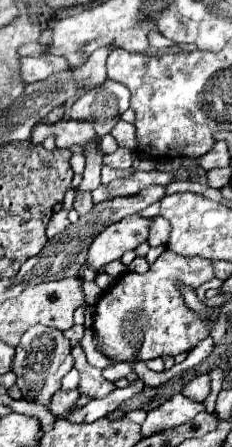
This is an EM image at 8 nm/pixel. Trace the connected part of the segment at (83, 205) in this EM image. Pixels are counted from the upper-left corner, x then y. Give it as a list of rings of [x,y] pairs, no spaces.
[[[90,193],[88,195],[78,195],[74,199],[74,209],[78,211],[78,215],[86,215],[92,207],[94,207],[94,203],[92,203],[92,195]]]

